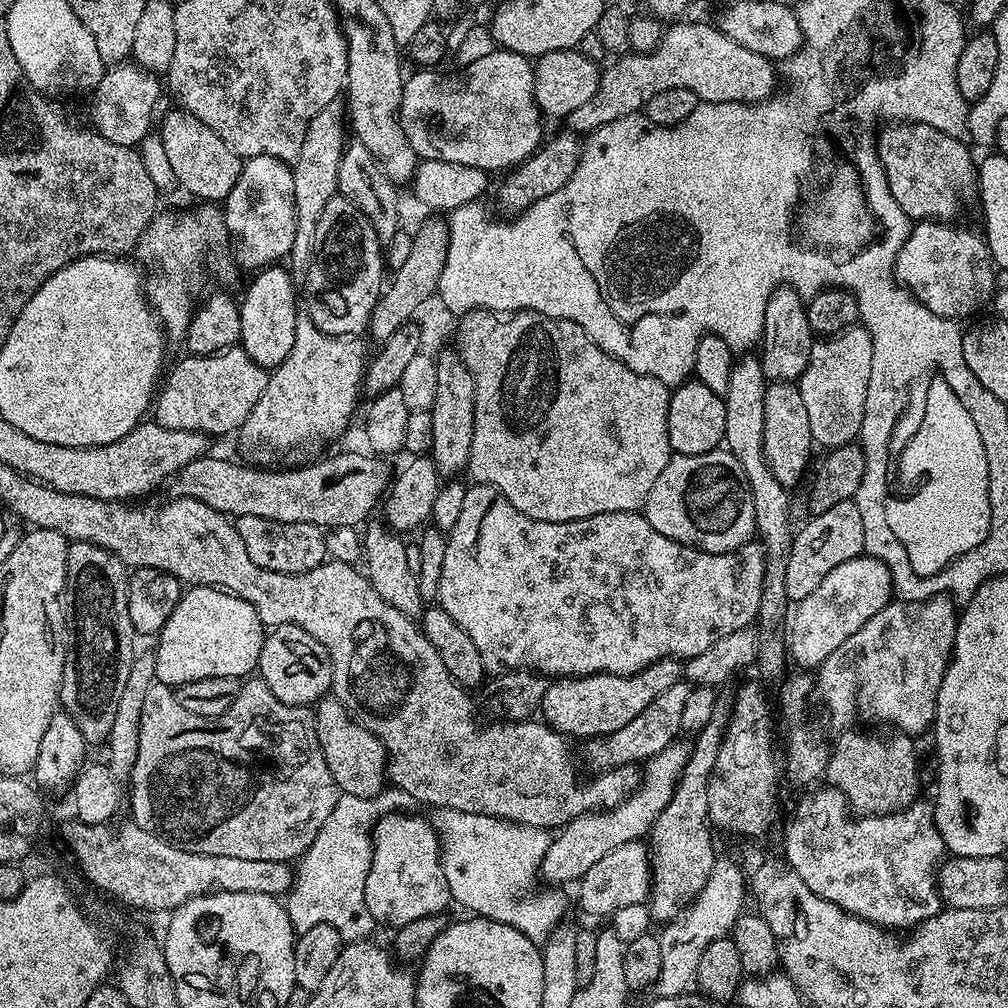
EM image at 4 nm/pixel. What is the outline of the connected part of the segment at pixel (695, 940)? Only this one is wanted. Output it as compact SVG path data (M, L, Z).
M717 859L714 870L710 870L706 886L702 886L692 903L675 920L665 923L661 927L664 929L658 932L662 946L662 970L658 970L654 985L656 996L682 996L695 985L698 958L702 958L710 942L723 940L731 933L732 927L745 911L744 896L746 900L744 869L735 859Z

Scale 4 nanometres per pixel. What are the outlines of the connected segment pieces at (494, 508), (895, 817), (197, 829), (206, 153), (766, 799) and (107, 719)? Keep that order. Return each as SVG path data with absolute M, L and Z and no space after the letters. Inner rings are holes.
M473 483L468 488L466 494L466 502L462 502L462 514L458 514L458 522L454 522L451 532L447 533L448 545L446 546L446 558L442 561L442 582L440 583L440 595L438 597L439 607L446 610L446 614L450 614L450 618L454 618L454 622L458 622L458 626L462 626L462 630L466 630L466 634L470 634L470 638L474 641L474 646L478 646L478 654L482 654L482 662L485 669L489 673L499 674L505 670L514 668L526 668L533 672L541 673L549 678L559 678L561 676L593 676L599 672L609 672L615 676L633 676L635 672L641 672L646 666L650 666L659 660L669 658L679 658L686 661L694 654L702 654L702 650L708 649L713 642L718 642L718 638L726 638L726 634L734 634L738 630L749 627L759 617L760 602L762 600L762 578L764 577L764 549L759 543L749 542L736 548L732 552L702 552L699 548L691 548L685 544L674 542L670 538L666 538L666 534L658 534L658 530L654 530L654 526L650 526L650 522L640 512L611 512L610 514L594 514L594 518L582 518L574 522L542 522L530 518L526 514L522 514L522 510L518 510L514 506L510 506L510 502L496 488L491 488L488 484Z
M823 786L817 792L812 792L809 796L804 796L796 804L796 809L792 812L792 817L784 824L784 856L788 859L787 867L791 871L798 874L798 878L802 878L802 882L806 882L806 886L810 890L814 890L814 894L818 894L818 898L829 900L838 906L844 912L854 914L858 918L868 920L871 924L879 924L880 927L889 930L900 930L896 928L904 928L903 930L911 930L920 923L921 920L928 920L932 916L936 916L942 910L942 901L940 891L936 889L936 873L946 856L944 839L942 834L936 828L936 814L931 803L923 804L917 802L906 806L901 812L881 812L879 814L860 814L851 820L850 809L844 795L838 789L831 786Z
M248 678L240 685L240 693L234 698L234 706L221 716L199 716L190 714L178 702L175 691L167 684L154 682L150 690L146 690L146 702L142 704L142 718L138 732L138 758L134 762L134 770L130 777L132 783L132 816L131 819L142 830L151 830L155 836L168 840L182 850L190 850L194 854L226 854L233 858L254 858L257 862L278 862L288 864L303 857L305 850L318 838L318 830L322 830L322 822L330 818L330 810L341 798L340 787L330 774L330 766L326 766L326 758L322 758L322 746L318 746L316 721L313 713L304 706L283 704L259 678Z
M183 110L168 112L164 121L159 121L158 135L162 146L166 149L166 162L170 162L174 170L177 185L185 188L200 202L222 202L234 190L234 182L238 182L238 174L242 167L242 157L234 154L202 118L194 118L194 114Z
M744 684L737 692L734 692L732 702L732 719L728 725L727 732L724 733L724 745L718 754L716 769L712 771L712 776L708 779L708 819L717 829L724 832L737 832L740 836L760 836L768 828L768 823L772 820L772 815L776 812L776 756L772 753L772 716L768 713L768 700L764 697L764 692L759 688L761 685Z
M73 540L68 545L68 565L66 566L66 587L64 588L64 625L68 627L68 649L66 650L66 666L62 670L62 686L60 687L60 708L74 718L78 730L82 730L82 738L90 746L103 745L110 734L110 726L114 726L114 714L118 714L118 698L122 698L122 690L126 687L126 678L130 678L130 666L134 659L132 647L138 641L138 634L130 622L130 606L128 605L129 569L113 552L102 546L92 544L89 540Z

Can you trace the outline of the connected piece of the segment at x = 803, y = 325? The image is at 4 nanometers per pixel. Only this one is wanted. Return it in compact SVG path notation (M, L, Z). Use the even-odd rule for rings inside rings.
M781 286L773 290L766 302L764 315L764 335L758 348L760 365L764 378L769 382L777 380L799 381L800 375L810 362L810 350L814 343L814 334L806 311L806 300L796 293L794 288Z

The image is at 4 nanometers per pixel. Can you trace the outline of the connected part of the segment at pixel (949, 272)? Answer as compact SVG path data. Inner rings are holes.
M922 220L913 227L906 246L896 259L896 278L917 300L924 303L931 312L946 320L956 320L968 316L991 301L998 287L998 272L992 262L992 253L988 251L988 242L979 231L971 232L968 228L959 228L956 222Z

